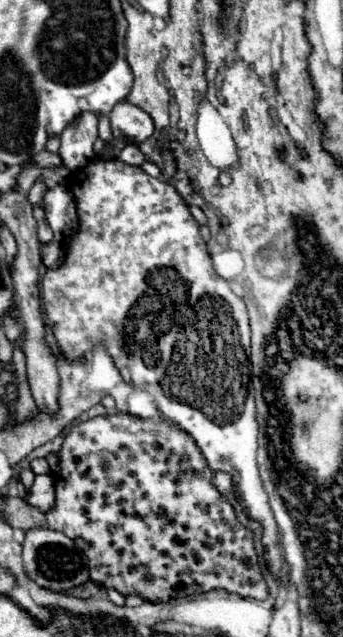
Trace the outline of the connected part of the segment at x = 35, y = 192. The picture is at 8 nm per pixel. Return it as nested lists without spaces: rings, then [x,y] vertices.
[[[37,180],[37,184],[29,190],[29,200],[31,200],[33,206],[39,206],[41,204],[41,196],[43,196],[45,190],[47,190],[47,184],[43,180]]]

